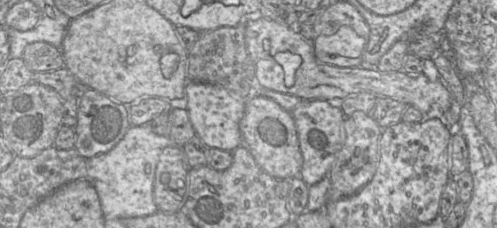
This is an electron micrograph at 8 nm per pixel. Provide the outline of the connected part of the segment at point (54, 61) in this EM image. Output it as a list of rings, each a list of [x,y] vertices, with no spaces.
[[[47,42],[28,44],[23,50],[22,59],[32,72],[54,71],[65,67],[61,49]]]

